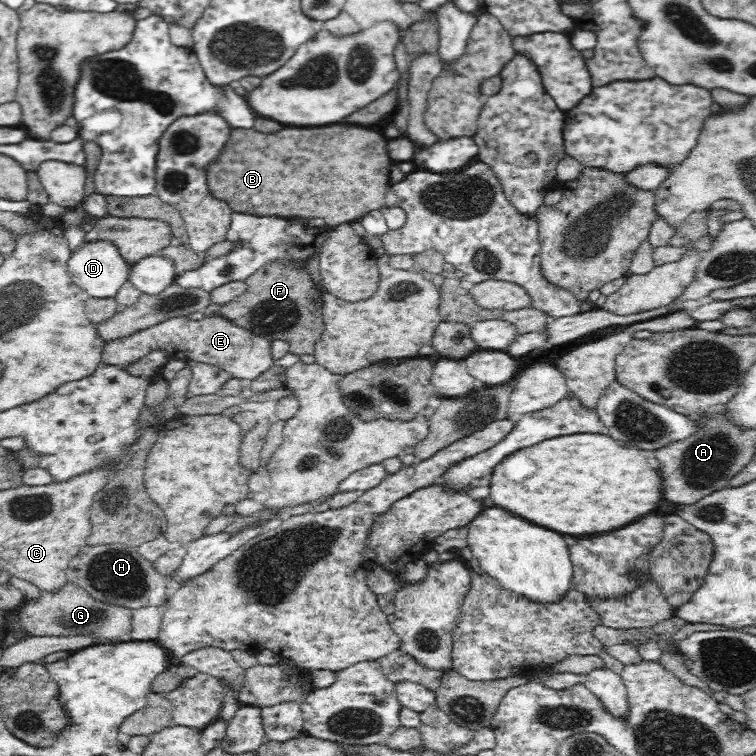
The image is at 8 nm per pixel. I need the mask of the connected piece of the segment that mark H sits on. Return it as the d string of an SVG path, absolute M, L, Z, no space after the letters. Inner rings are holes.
M122 543L109 545L86 545L71 559L67 570L68 581L79 585L96 600L124 608L139 609L147 606L165 605L166 584L164 576L156 571L153 563L147 561L136 547Z

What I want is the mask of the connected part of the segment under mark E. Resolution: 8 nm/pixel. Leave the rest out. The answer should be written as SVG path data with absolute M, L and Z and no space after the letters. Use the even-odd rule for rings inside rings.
M214 314L202 320L191 320L186 316L169 317L168 320L160 321L160 324L138 329L129 336L117 337L104 345L101 362L124 368L156 350L164 351L167 358L195 360L218 366L240 380L258 378L274 366L275 361L269 340L235 325L226 317Z

